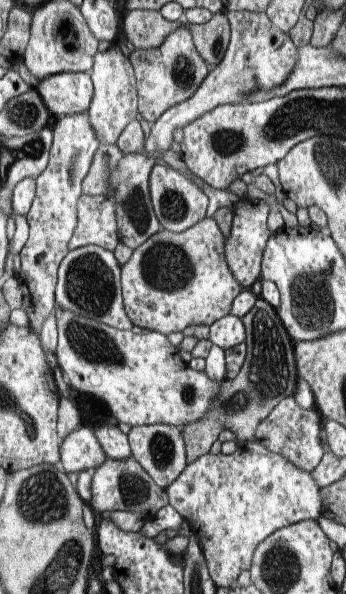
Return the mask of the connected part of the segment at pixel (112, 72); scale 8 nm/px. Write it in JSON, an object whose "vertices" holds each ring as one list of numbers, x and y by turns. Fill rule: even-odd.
{"vertices":[[109,46,105,51,97,51,90,75,94,86,94,94,89,108,92,124,96,126,100,142,115,144,127,124,139,119,137,78,133,64,119,48]]}

